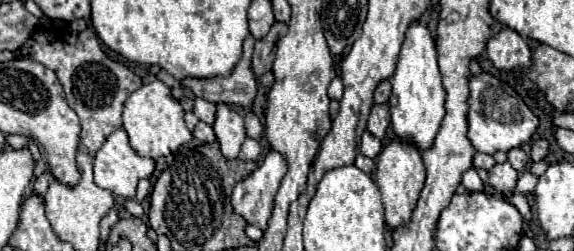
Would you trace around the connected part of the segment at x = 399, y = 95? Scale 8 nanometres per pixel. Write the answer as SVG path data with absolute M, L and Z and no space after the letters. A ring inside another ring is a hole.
M414 20L406 32L406 40L402 44L398 68L392 76L392 96L390 96L390 116L396 136L412 142L420 150L426 150L446 114L444 108L446 92L442 88L438 62L436 62L436 44L428 26L420 20Z

